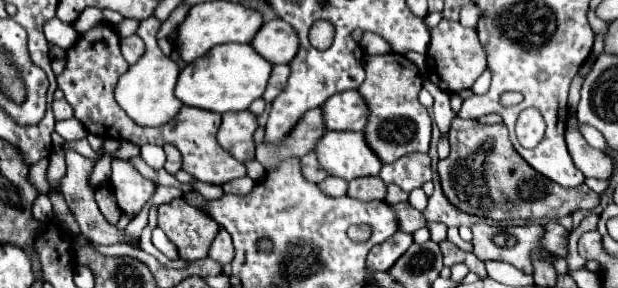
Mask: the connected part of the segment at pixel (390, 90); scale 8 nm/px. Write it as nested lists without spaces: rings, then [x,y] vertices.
[[[389,52],[383,56],[367,56],[365,72],[367,78],[359,86],[359,94],[369,108],[369,118],[363,128],[367,146],[383,164],[389,164],[409,152],[427,152],[431,140],[431,118],[419,102],[419,92],[423,88],[419,68],[403,54]]]

